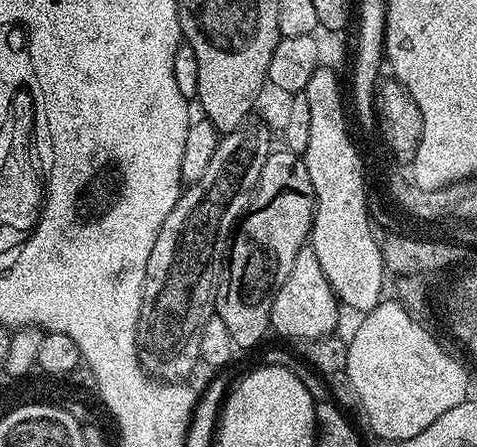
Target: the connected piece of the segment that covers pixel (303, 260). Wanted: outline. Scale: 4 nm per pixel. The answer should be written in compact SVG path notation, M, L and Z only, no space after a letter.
M307 246L300 250L300 254L296 254L296 262L292 262L292 274L288 274L284 286L280 286L272 302L270 327L275 333L278 331L282 336L291 336L297 342L315 340L329 336L337 329L334 327L338 324L338 308L340 301L320 268L316 254Z

